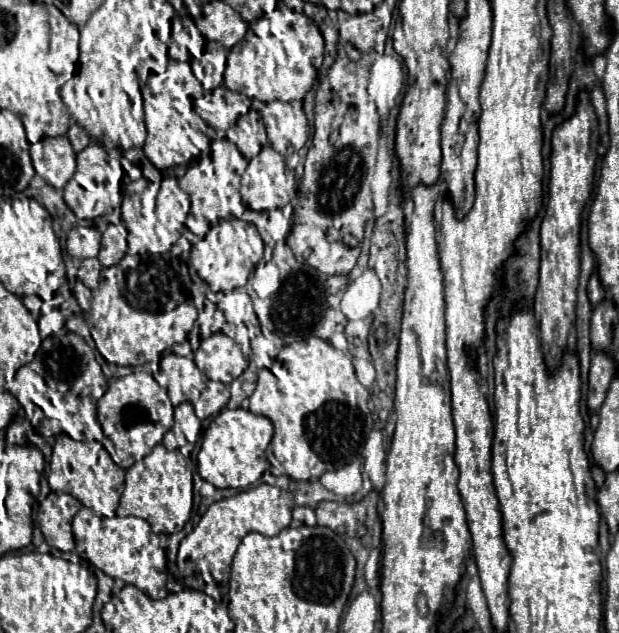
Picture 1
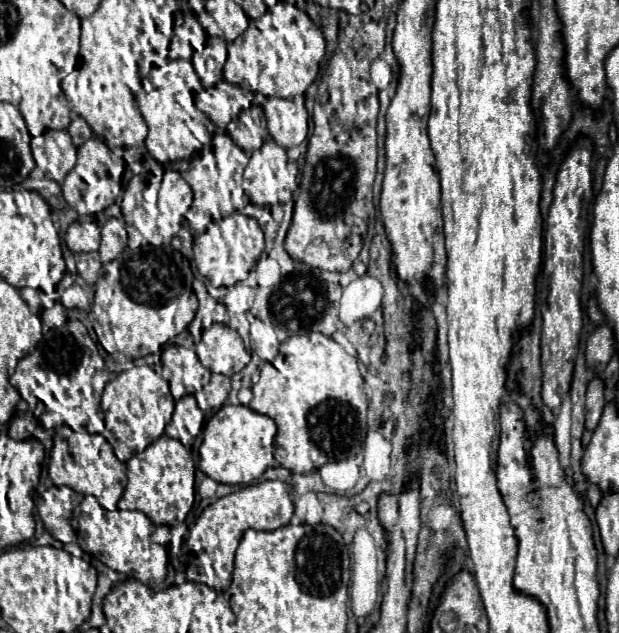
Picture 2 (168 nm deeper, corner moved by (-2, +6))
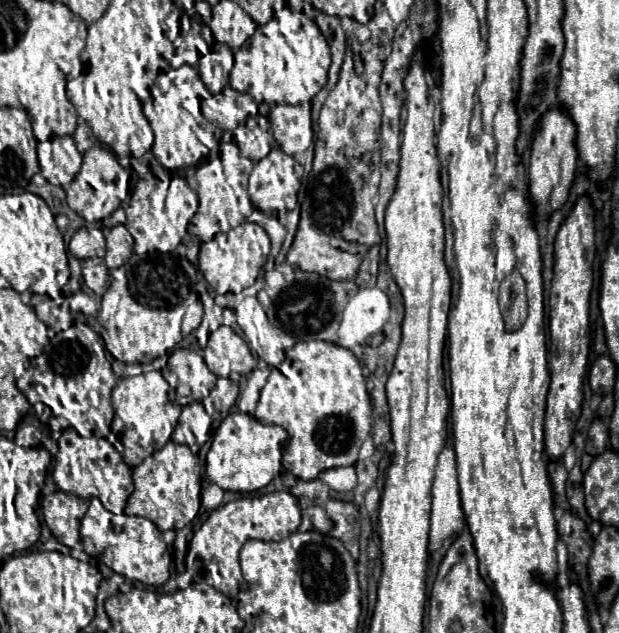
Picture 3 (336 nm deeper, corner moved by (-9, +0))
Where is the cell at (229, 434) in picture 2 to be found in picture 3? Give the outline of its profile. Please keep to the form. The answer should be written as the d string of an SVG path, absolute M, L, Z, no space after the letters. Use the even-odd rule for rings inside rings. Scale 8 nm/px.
M229 414L214 433L211 450L206 457L206 477L233 492L253 492L267 486L282 471L282 451L287 432L279 426L261 424L251 414Z

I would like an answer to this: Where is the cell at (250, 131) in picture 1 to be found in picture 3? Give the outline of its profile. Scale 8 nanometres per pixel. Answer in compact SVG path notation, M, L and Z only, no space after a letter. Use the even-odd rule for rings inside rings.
M260 114L250 117L243 124L239 124L233 130L233 138L235 138L235 144L239 146L239 150L251 162L259 162L261 158L265 158L271 150L271 144L273 144L269 120Z

